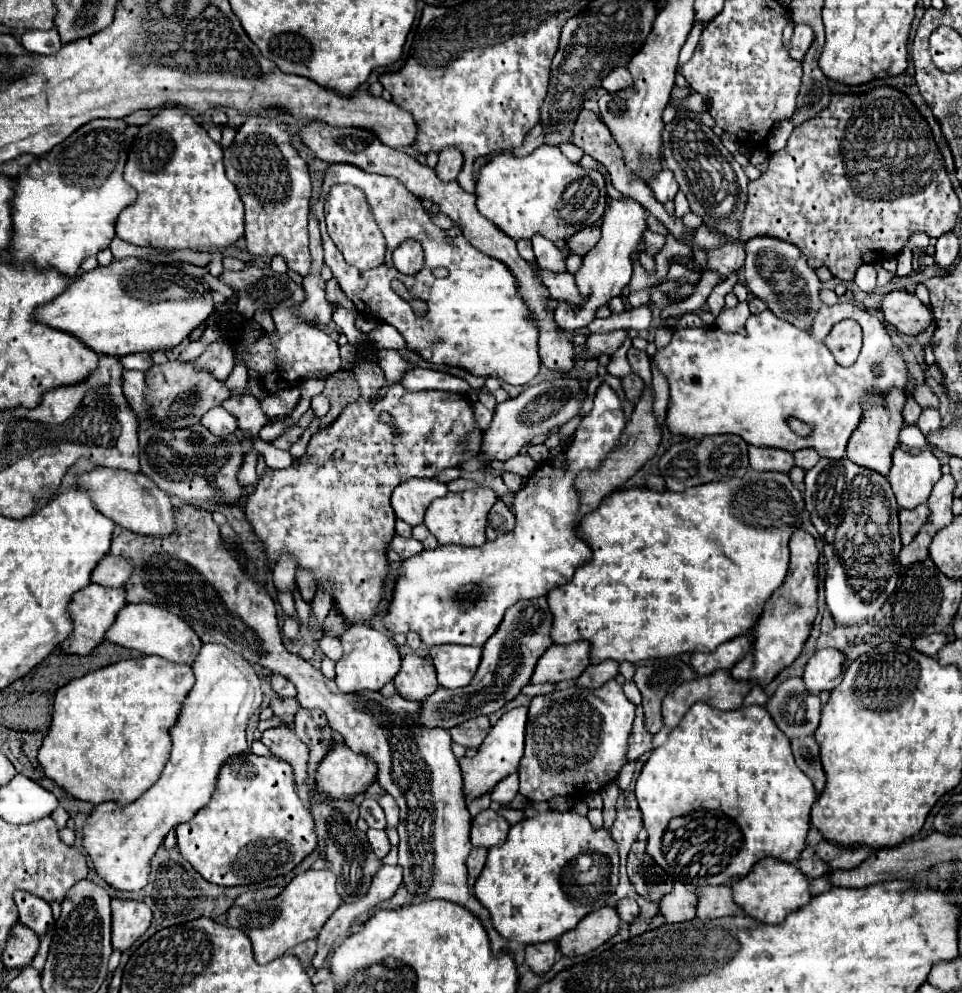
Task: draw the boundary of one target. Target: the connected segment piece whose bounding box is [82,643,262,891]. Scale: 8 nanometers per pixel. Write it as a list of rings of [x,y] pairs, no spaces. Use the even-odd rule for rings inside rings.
[[[204,643],[198,657],[192,663],[196,683],[192,691],[186,695],[182,711],[178,715],[178,723],[170,729],[170,739],[172,739],[172,751],[170,759],[164,765],[158,781],[136,801],[128,803],[126,807],[118,807],[116,803],[102,803],[96,805],[90,817],[86,819],[82,827],[82,845],[96,869],[96,873],[114,889],[120,891],[140,891],[146,887],[148,877],[150,877],[150,861],[156,855],[158,847],[162,845],[164,837],[176,829],[180,823],[188,823],[198,809],[202,809],[208,801],[210,795],[216,789],[216,779],[222,763],[234,755],[234,753],[244,753],[248,749],[246,743],[246,725],[252,717],[252,713],[260,707],[262,703],[262,691],[260,691],[260,681],[254,669],[242,655],[214,643]]]

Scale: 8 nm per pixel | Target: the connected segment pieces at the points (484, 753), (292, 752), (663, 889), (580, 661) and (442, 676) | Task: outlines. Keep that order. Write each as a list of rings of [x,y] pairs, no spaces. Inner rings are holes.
[[[518,707],[518,709],[512,709],[512,711],[504,713],[498,719],[498,723],[490,729],[490,733],[484,739],[484,743],[480,745],[476,757],[472,757],[472,759],[458,757],[462,779],[464,779],[464,799],[478,799],[484,793],[492,791],[498,781],[502,781],[510,773],[516,773],[518,763],[520,763],[520,759],[524,755],[526,715],[528,715],[528,709],[526,707]]]
[[[276,727],[262,733],[262,743],[268,751],[284,761],[288,761],[294,769],[294,783],[302,785],[306,781],[308,771],[308,747],[302,743],[290,727]]]
[[[636,841],[628,853],[628,877],[640,897],[656,903],[674,887],[672,877],[668,877],[664,869],[654,863],[642,841]]]
[[[574,641],[570,645],[550,645],[534,669],[532,683],[558,683],[564,679],[576,679],[588,665],[590,643]]]
[[[434,645],[430,649],[432,665],[438,673],[438,683],[446,689],[458,689],[472,681],[482,649],[466,645]]]

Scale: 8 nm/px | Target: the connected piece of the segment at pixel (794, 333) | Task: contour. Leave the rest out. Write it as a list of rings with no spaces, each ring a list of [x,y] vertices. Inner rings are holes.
[[[840,301],[838,305],[832,307],[822,305],[822,309],[814,319],[812,331],[800,331],[788,321],[774,317],[768,309],[762,311],[760,315],[750,315],[744,329],[746,333],[742,335],[742,333],[724,333],[718,327],[706,327],[706,329],[684,327],[674,331],[672,341],[666,347],[656,351],[652,361],[670,385],[666,425],[672,435],[702,439],[702,435],[732,433],[740,435],[742,439],[746,439],[748,445],[754,447],[778,447],[790,453],[804,447],[812,447],[820,457],[842,459],[846,453],[846,443],[862,419],[862,403],[872,403],[872,391],[882,393],[888,391],[890,387],[900,387],[910,391],[908,367],[902,359],[902,353],[892,345],[892,339],[884,329],[884,323],[876,315],[848,301]],[[842,319],[854,319],[864,331],[864,347],[852,367],[838,365],[830,349],[824,345],[824,337]],[[878,363],[882,367],[882,375],[874,377],[872,367]],[[788,417],[796,417],[812,425],[814,433],[810,437],[798,437],[788,427]]]

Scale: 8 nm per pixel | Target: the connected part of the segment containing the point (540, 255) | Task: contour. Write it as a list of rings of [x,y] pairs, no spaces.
[[[534,235],[532,237],[532,247],[534,247],[536,259],[540,261],[542,269],[556,271],[556,273],[558,271],[566,271],[564,255],[562,255],[562,251],[550,239],[544,239],[542,235]]]

